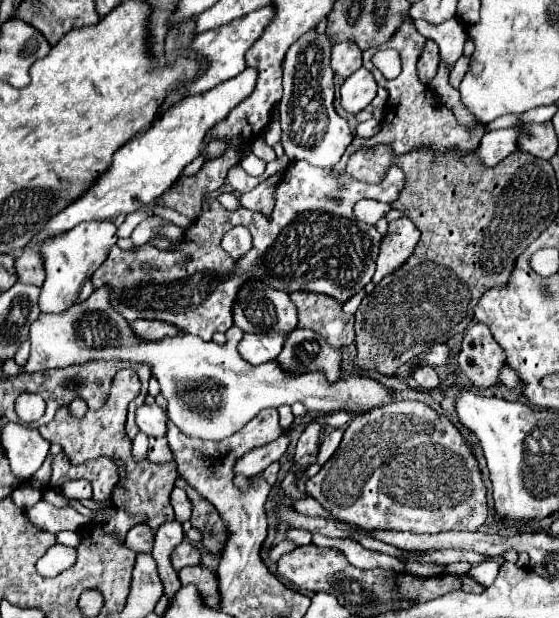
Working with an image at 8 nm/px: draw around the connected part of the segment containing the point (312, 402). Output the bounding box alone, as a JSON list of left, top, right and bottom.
[25,287,393,441]

